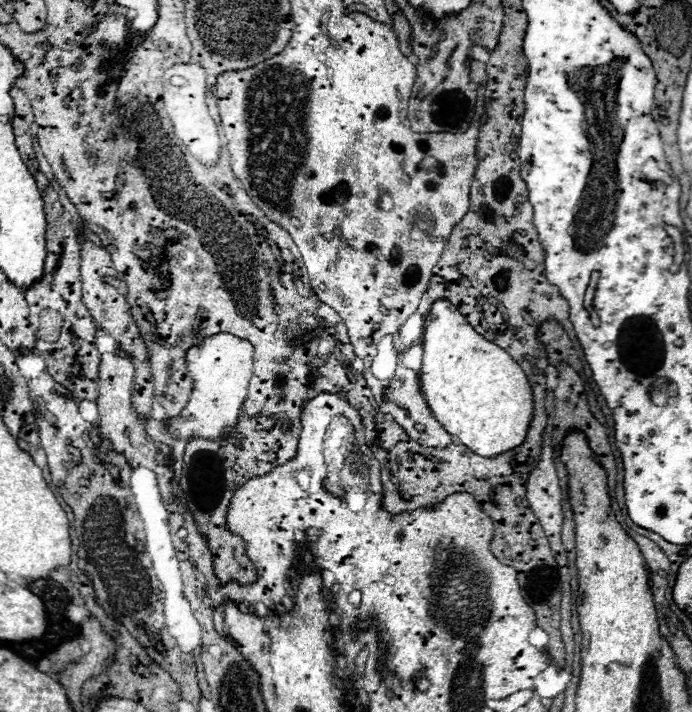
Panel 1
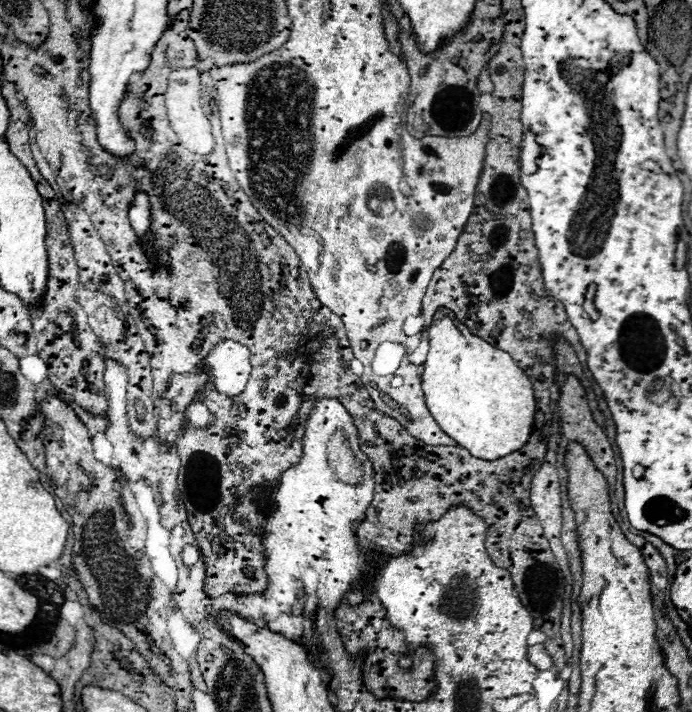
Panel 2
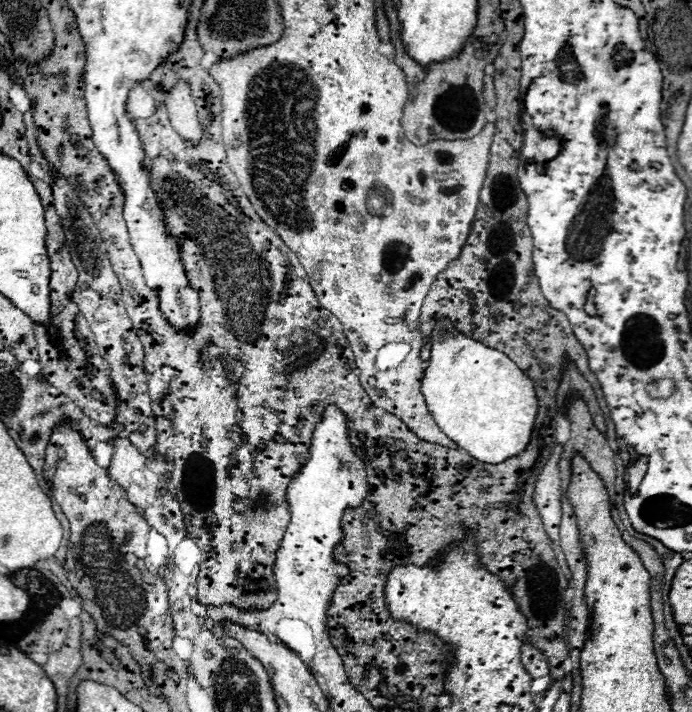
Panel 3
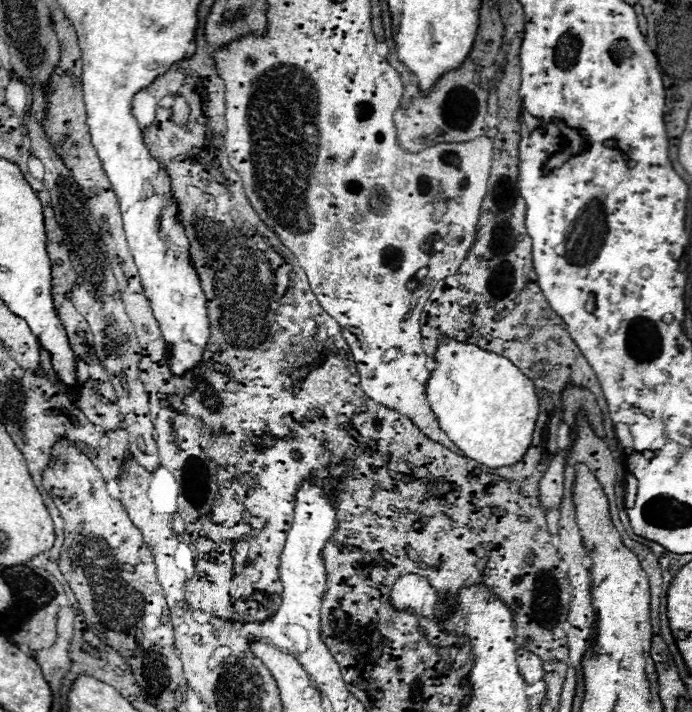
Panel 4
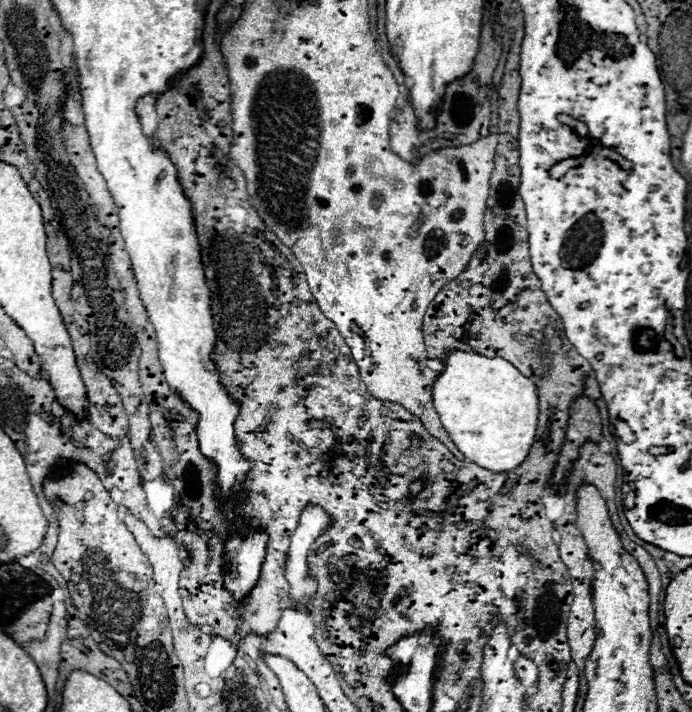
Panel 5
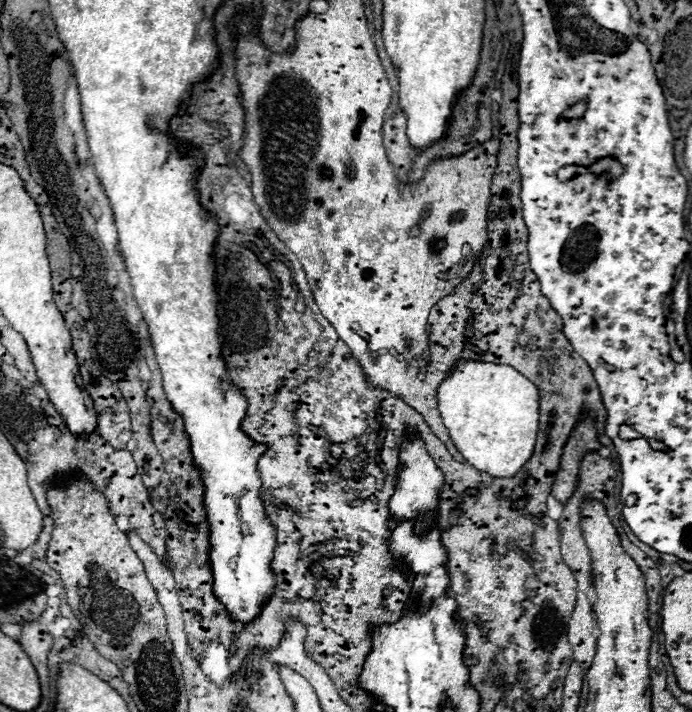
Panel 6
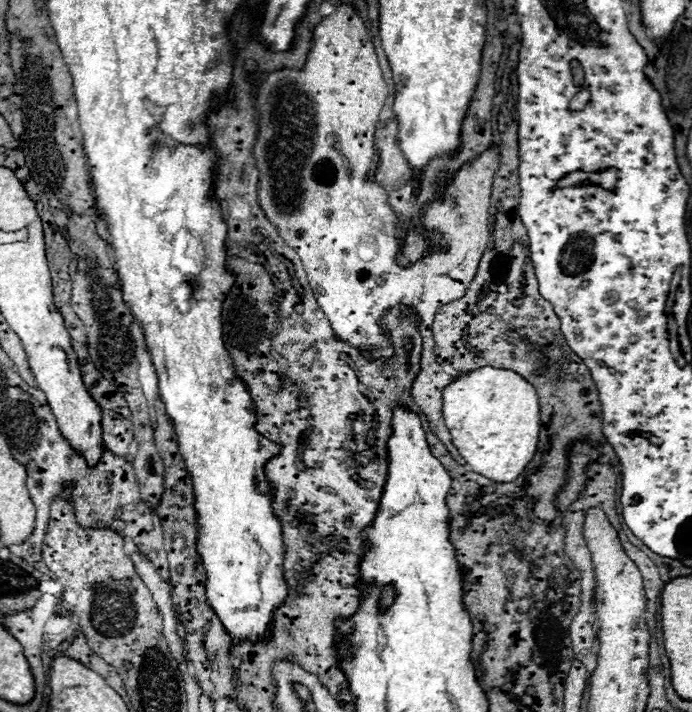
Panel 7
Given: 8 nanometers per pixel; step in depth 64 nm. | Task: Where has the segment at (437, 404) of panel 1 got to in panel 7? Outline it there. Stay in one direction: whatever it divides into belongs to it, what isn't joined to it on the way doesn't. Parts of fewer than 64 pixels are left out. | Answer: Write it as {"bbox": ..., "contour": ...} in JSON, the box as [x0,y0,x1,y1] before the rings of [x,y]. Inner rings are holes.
{"bbox":[444,366,540,482],"contour":[[[484,366],[462,374],[444,390],[444,422],[472,472],[492,482],[514,482],[534,458],[540,434],[540,406],[534,386],[512,370]]]}

